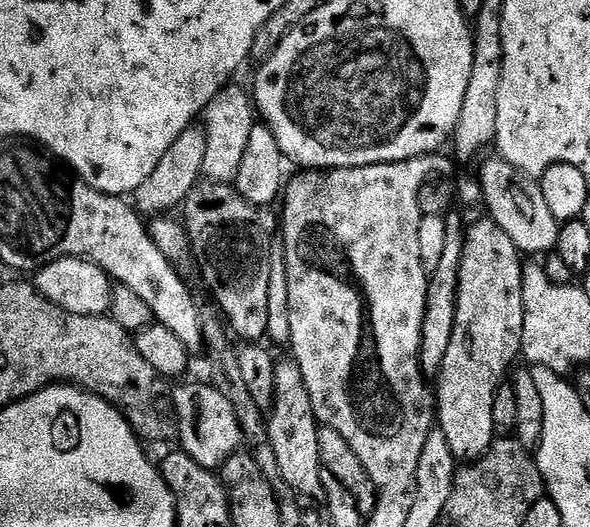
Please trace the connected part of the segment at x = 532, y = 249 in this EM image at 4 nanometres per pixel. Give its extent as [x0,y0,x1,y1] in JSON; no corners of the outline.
[481,158,560,258]

